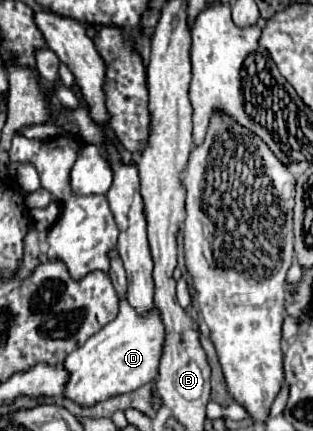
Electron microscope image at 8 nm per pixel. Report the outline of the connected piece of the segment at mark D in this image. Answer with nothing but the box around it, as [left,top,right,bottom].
[62,299,164,407]

